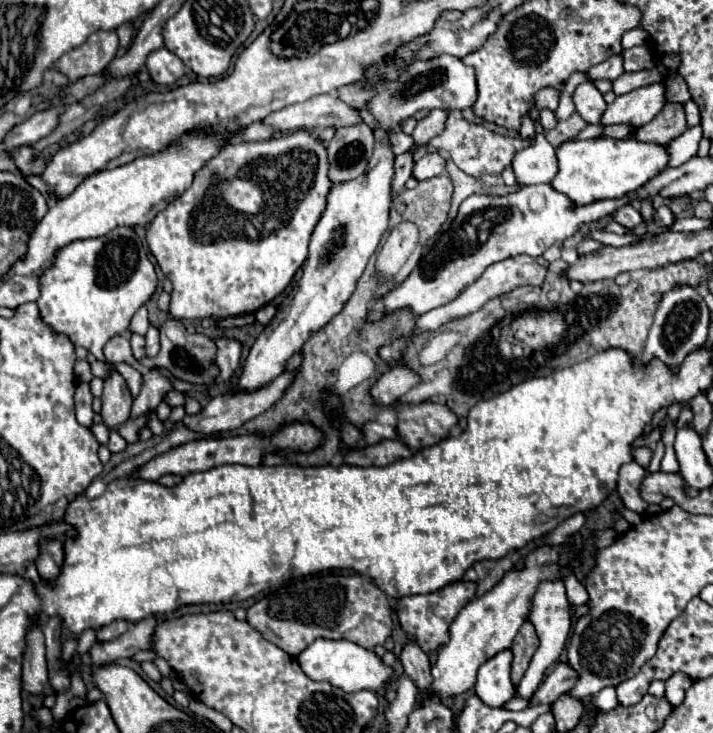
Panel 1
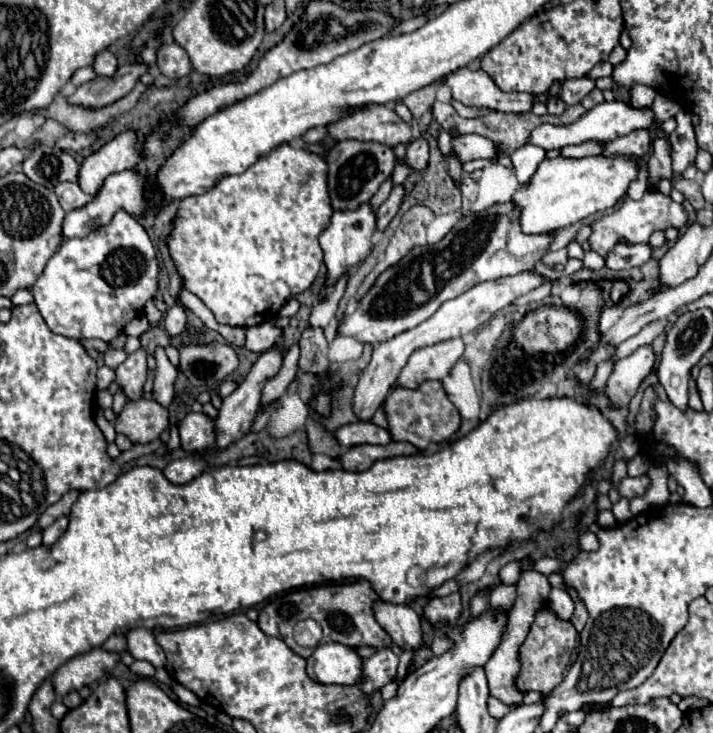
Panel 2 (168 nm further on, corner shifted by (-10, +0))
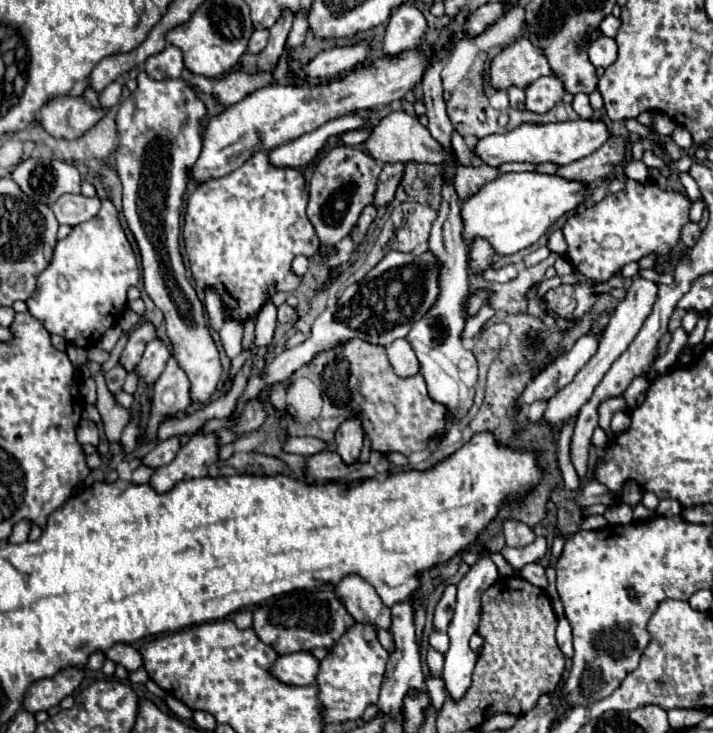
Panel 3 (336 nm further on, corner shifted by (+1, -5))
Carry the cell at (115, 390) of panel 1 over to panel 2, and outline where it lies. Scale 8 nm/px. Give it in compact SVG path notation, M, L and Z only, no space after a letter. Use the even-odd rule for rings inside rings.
M141 346L137 352L129 354L127 360L117 368L117 384L125 390L129 400L143 396L143 384L147 380L147 350Z

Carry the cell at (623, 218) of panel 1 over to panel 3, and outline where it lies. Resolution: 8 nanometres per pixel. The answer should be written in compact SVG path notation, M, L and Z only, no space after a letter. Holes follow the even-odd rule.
M626 179L626 189L608 195L604 201L572 215L564 225L570 263L578 273L604 283L626 263L640 261L648 253L656 253L660 263L668 261L670 251L680 239L680 229L688 223L690 201L676 191L662 191L658 185L640 185Z

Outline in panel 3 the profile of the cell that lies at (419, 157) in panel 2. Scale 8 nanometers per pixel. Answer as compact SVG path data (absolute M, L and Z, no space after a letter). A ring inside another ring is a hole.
M386 163L380 177L378 177L378 189L376 189L376 197L374 203L378 207L390 203L394 199L394 193L400 185L404 177L404 163Z

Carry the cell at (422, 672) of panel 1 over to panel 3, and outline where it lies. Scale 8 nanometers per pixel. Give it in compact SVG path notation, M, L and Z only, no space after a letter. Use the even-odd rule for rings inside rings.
M350 575L344 577L336 585L336 593L340 593L340 599L344 601L344 607L358 623L372 625L376 631L388 629L392 625L392 613L390 607L382 603L378 593L368 585L362 577Z

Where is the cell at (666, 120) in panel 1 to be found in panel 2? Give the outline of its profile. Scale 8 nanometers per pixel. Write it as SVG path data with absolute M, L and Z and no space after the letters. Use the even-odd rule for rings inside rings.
M635 130L627 136L619 136L603 148L603 156L635 156L645 158L651 150L651 136L647 130Z

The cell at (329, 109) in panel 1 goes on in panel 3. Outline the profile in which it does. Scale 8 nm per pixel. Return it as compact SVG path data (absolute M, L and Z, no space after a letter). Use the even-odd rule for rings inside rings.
M390 113L384 119L378 121L378 125L370 127L370 135L364 141L368 153L382 163L396 163L396 161L416 161L416 163L434 163L440 165L452 157L452 153L446 153L438 141L428 133L426 127L418 123L416 117L410 117L406 113Z

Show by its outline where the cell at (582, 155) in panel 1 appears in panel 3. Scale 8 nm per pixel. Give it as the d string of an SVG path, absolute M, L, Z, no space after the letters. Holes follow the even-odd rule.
M504 173L496 181L484 185L476 195L462 203L464 239L484 237L498 255L510 255L530 247L568 211L580 207L588 197L588 185L576 179L544 173Z

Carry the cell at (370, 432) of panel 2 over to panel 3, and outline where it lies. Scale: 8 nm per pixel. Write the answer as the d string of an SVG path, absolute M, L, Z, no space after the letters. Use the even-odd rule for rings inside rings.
M286 437L286 441L284 441L284 451L300 453L304 457L316 455L326 449L328 449L328 443L322 439L316 439L316 437Z

